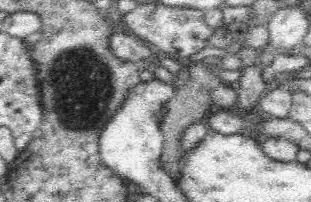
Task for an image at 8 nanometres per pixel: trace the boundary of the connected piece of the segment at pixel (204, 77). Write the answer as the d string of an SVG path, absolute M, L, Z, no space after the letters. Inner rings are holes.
M199 59L189 63L192 66L190 69L190 78L185 81L182 86L175 90L174 95L169 99L168 113L164 117L164 121L160 124L160 131L164 136L164 151L162 153L162 164L170 173L178 174L179 164L177 159L180 153L180 138L182 133L190 125L198 123L204 119L212 111L212 93L215 88L221 84L220 79L212 75L212 72L206 68L206 64ZM195 63L195 65L194 65Z

